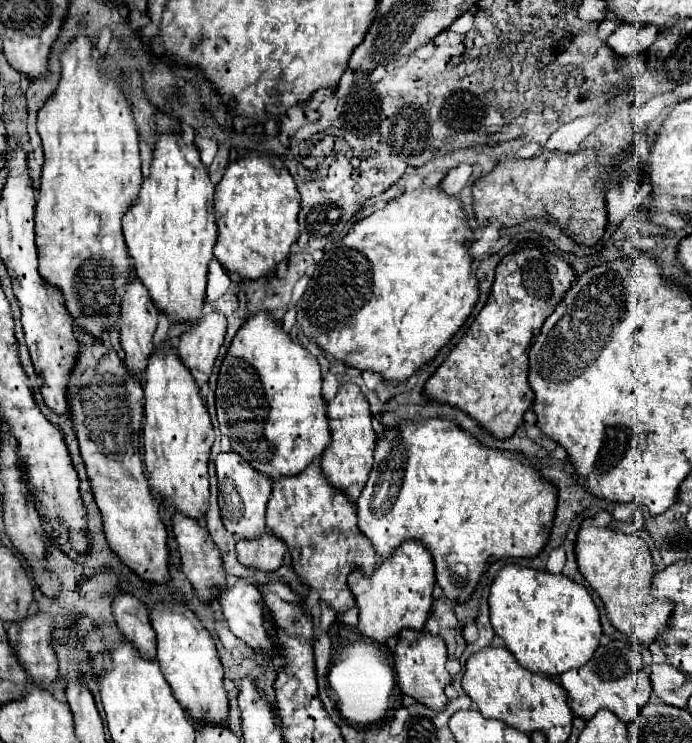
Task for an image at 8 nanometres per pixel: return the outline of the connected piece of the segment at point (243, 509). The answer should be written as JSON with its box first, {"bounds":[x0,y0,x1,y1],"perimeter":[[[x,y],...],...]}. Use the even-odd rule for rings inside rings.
{"bounds":[215,453,273,539],"perimeter":[[[219,453],[215,459],[217,465],[217,479],[219,479],[219,507],[223,525],[229,533],[239,539],[257,539],[265,533],[265,509],[271,497],[273,483],[269,477],[253,471],[245,459],[237,453]]]}

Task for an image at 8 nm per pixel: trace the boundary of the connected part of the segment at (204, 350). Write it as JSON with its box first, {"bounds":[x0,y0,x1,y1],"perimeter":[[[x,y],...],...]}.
{"bounds":[177,313,227,387],"perimeter":[[[221,313],[203,315],[197,325],[191,325],[179,339],[177,355],[191,371],[197,387],[205,385],[213,373],[215,359],[223,345],[227,321]]]}

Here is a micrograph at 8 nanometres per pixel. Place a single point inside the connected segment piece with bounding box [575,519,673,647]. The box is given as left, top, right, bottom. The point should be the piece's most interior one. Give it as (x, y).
(619, 568)

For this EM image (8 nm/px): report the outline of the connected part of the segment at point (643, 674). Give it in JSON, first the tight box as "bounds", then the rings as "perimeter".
{"bounds":[559,641,651,723],"perimeter":[[[609,641],[607,645],[601,645],[587,665],[561,673],[559,683],[569,695],[567,703],[573,715],[585,721],[593,719],[599,709],[609,709],[623,723],[633,723],[651,697],[651,681],[647,671],[643,671],[637,649],[629,641]]]}

